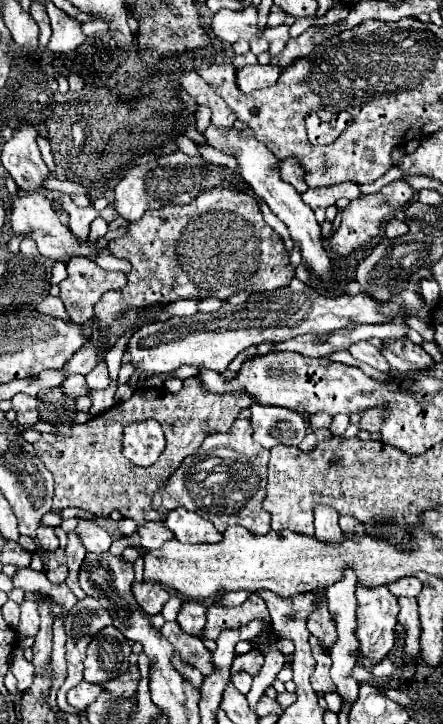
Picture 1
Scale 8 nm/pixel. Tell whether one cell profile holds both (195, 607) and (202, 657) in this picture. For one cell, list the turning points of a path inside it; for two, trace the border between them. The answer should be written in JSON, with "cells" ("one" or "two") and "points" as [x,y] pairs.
{"cells":"two","points":[[175,621],[180,625],[180,628],[186,634],[201,637]]}

